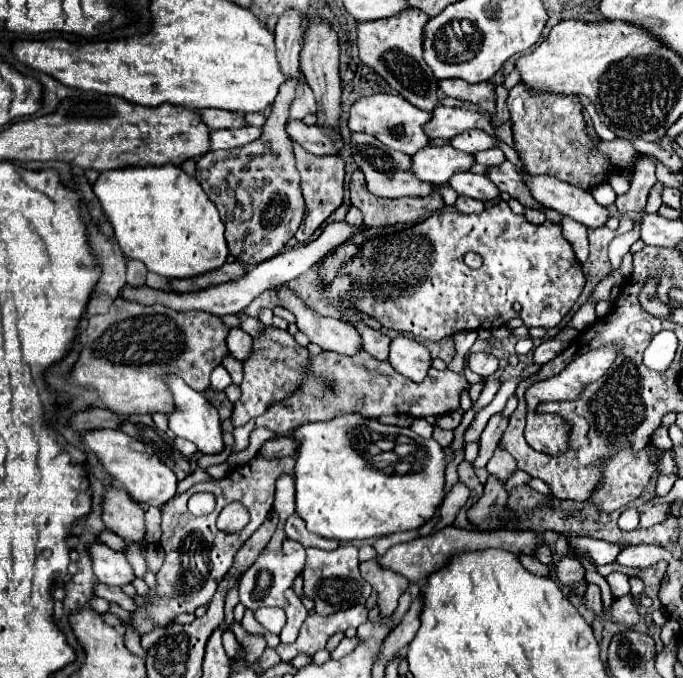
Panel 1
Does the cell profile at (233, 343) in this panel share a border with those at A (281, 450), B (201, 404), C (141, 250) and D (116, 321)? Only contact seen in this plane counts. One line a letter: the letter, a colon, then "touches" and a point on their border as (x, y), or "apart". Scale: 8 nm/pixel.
A: apart
B: apart
C: apart
D: touches (226, 343)

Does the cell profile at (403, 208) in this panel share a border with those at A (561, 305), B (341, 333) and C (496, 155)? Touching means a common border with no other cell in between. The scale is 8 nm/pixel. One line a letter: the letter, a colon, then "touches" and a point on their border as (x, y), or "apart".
A: touches (427, 216)
B: apart
C: apart

